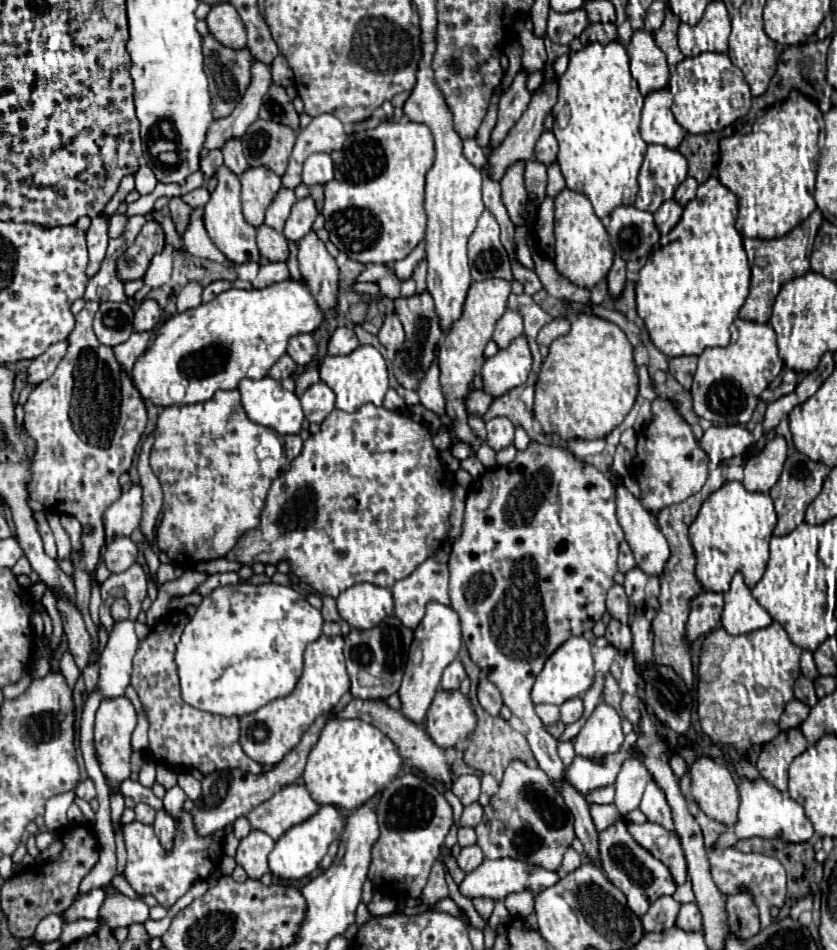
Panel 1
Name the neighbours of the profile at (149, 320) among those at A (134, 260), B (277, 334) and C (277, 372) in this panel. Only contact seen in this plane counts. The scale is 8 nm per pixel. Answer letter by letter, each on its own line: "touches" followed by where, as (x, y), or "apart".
A: apart
B: touches (158, 326)
C: apart

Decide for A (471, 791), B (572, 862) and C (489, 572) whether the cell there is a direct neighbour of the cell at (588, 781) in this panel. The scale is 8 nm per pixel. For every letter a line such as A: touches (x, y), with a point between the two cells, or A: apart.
A: apart
B: apart
C: touches (571, 784)

